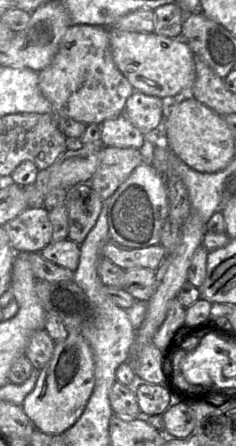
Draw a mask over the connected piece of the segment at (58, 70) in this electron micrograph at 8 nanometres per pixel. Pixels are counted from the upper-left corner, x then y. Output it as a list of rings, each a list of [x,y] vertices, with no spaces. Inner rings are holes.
[[[71,25],[49,66],[38,72],[41,94],[50,102],[55,117],[69,117],[85,125],[98,124],[123,114],[126,100],[134,92],[116,67],[111,52],[109,28],[100,25]]]

